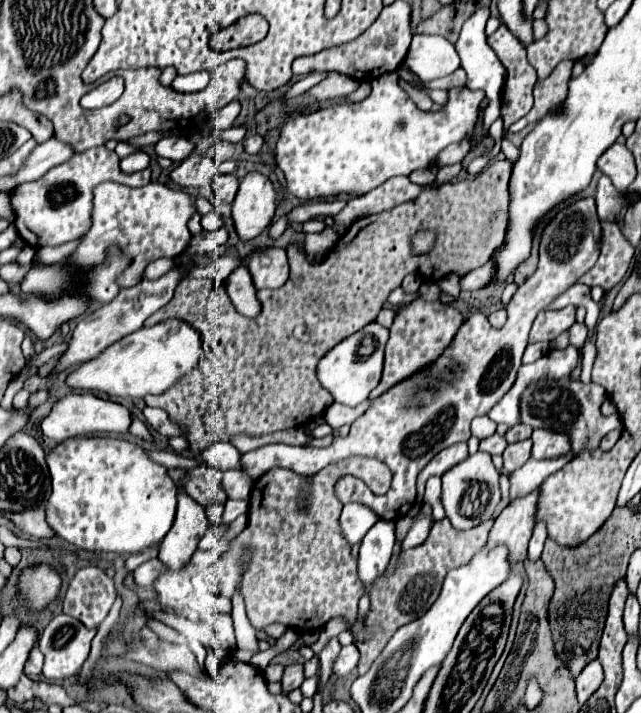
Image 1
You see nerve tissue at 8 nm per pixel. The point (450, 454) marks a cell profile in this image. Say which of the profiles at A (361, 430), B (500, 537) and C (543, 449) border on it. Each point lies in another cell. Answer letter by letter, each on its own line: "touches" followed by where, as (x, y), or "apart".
A: touches (429, 461)
B: apart
C: apart

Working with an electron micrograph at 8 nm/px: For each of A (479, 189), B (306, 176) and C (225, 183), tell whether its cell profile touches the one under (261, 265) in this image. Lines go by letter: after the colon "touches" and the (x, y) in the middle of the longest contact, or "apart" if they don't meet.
A: touches (287, 278)
B: apart
C: apart

